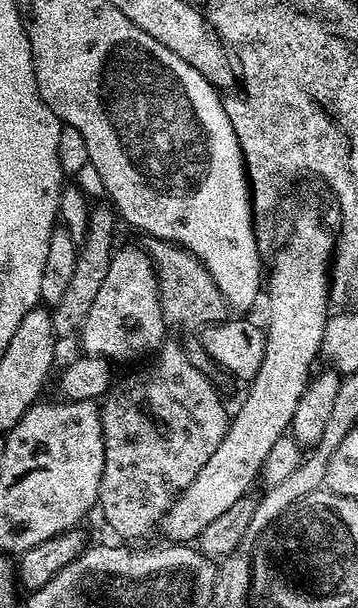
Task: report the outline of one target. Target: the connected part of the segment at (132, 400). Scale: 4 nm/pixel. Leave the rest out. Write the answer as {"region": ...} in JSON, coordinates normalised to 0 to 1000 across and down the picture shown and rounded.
{"region":[[[455,564],[453,571],[427,581],[422,599],[408,599],[399,605],[377,609],[366,618],[352,618],[330,633],[316,633],[313,643],[293,653],[296,668],[285,671],[285,717],[296,724],[296,758],[291,760],[291,780],[279,793],[279,806],[274,808],[271,834],[285,836],[285,849],[307,860],[307,868],[318,875],[332,875],[341,882],[397,882],[419,867],[439,863],[453,854],[453,847],[475,837],[478,822],[506,816],[511,806],[536,793],[536,786],[547,786],[547,780],[559,780],[559,773],[570,773],[570,766],[581,760],[581,753],[592,753],[592,747],[603,747],[603,737],[615,734],[620,722],[631,719],[631,709],[642,704],[648,689],[645,679],[631,679],[631,671],[620,666],[620,658],[609,653],[609,645],[598,640],[598,632],[531,594],[531,586],[497,566]]]}

